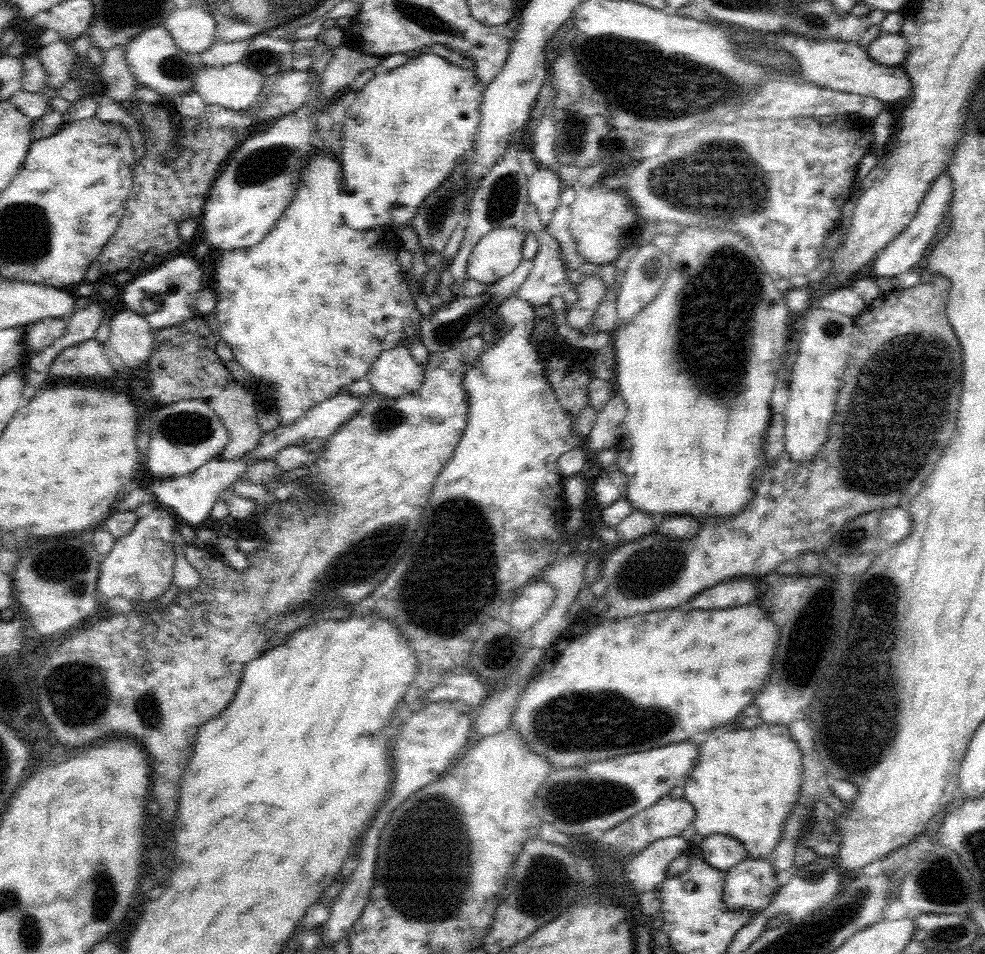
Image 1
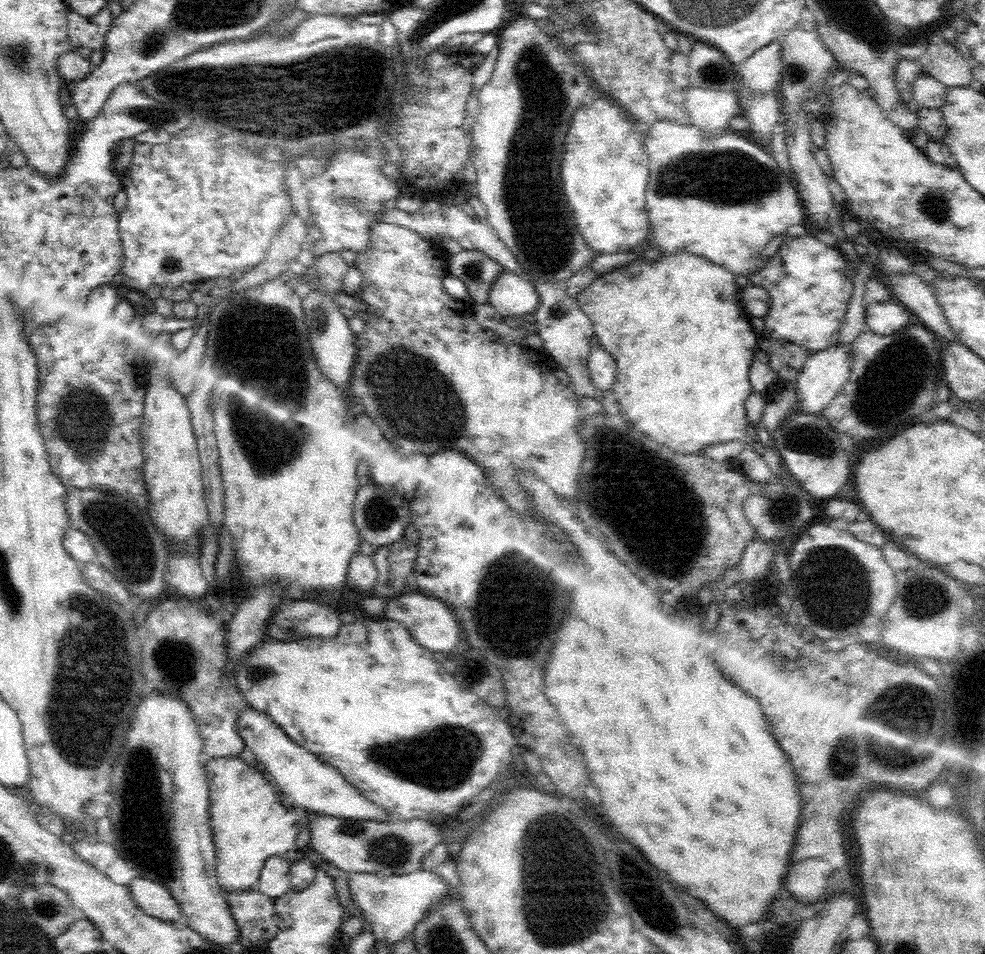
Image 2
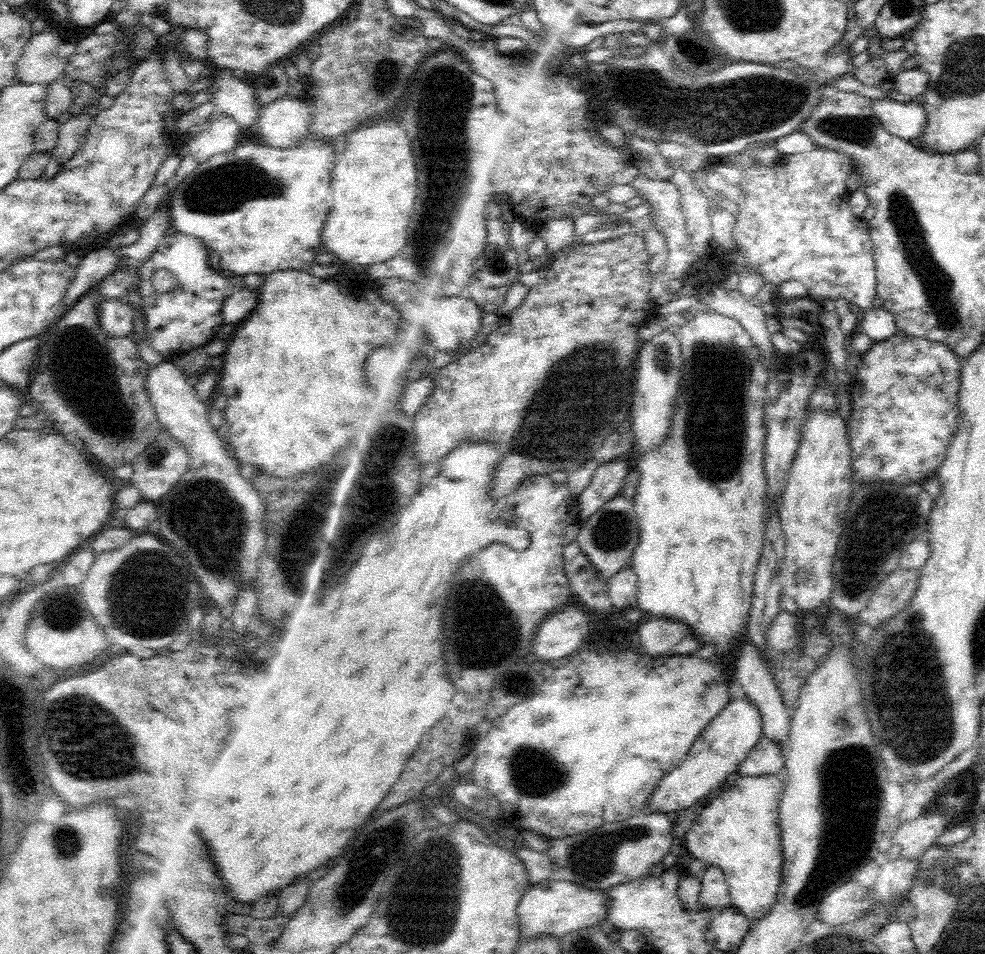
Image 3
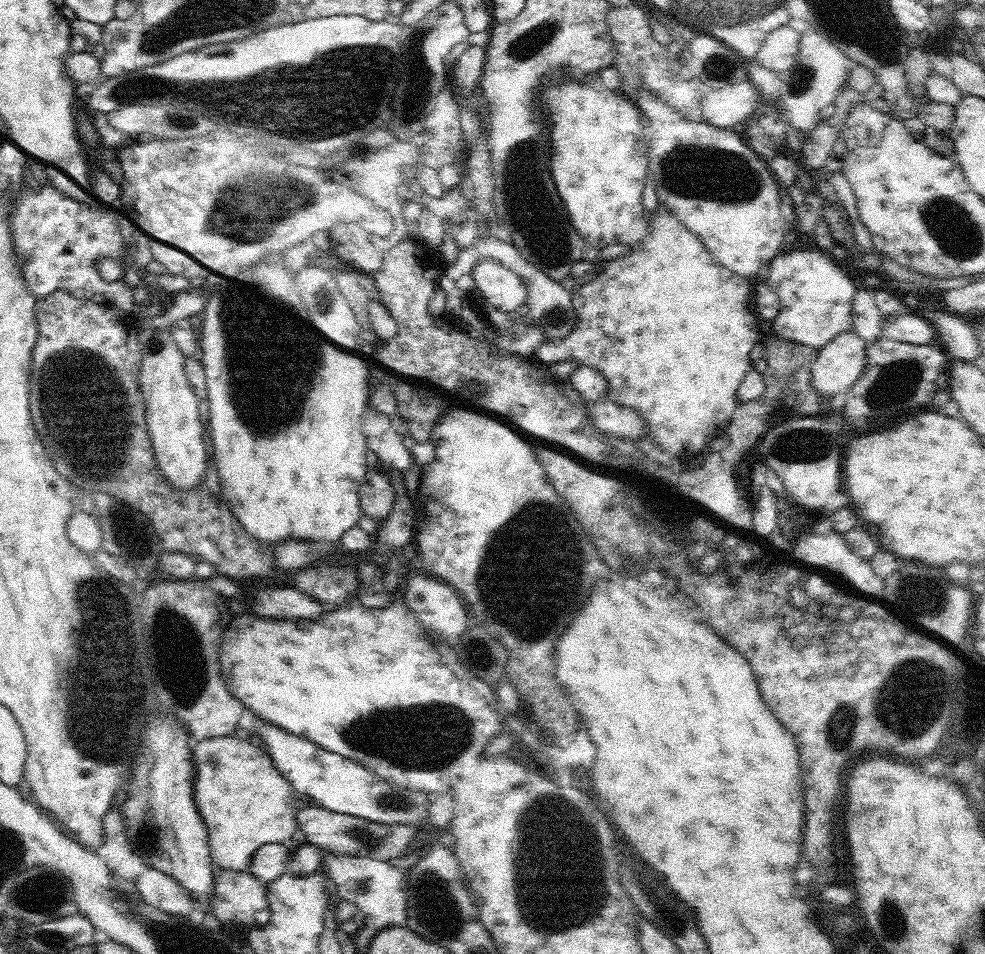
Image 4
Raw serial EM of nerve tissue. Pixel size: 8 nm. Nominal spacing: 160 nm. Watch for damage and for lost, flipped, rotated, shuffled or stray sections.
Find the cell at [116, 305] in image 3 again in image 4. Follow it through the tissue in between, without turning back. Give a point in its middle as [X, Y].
[910, 329]

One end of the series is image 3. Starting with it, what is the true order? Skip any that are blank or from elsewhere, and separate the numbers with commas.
3, 2, 4, 1

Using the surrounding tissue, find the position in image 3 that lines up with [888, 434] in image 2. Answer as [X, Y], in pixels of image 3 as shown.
[93, 433]

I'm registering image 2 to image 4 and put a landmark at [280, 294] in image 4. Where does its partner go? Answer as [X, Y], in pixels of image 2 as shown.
[280, 281]

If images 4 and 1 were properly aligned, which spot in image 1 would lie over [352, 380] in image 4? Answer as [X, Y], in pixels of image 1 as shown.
[638, 391]

